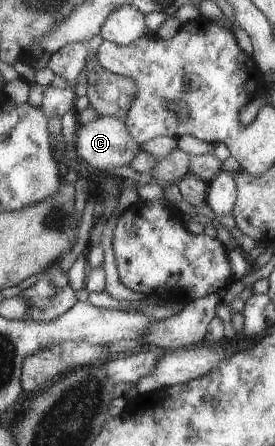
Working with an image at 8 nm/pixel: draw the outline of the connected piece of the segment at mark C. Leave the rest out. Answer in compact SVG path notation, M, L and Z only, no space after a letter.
M110 116L77 125L75 135L76 156L97 170L127 166L139 152L123 122Z

